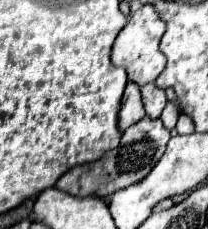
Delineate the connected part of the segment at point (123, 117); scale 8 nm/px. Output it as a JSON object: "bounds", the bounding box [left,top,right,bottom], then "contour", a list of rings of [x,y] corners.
{"bounds":[119,82,145,130],"contour":[[[129,82],[121,100],[121,110],[119,110],[119,130],[127,130],[129,126],[133,126],[135,122],[139,122],[145,116],[145,108],[141,102],[141,94],[139,94],[139,86]]]}

